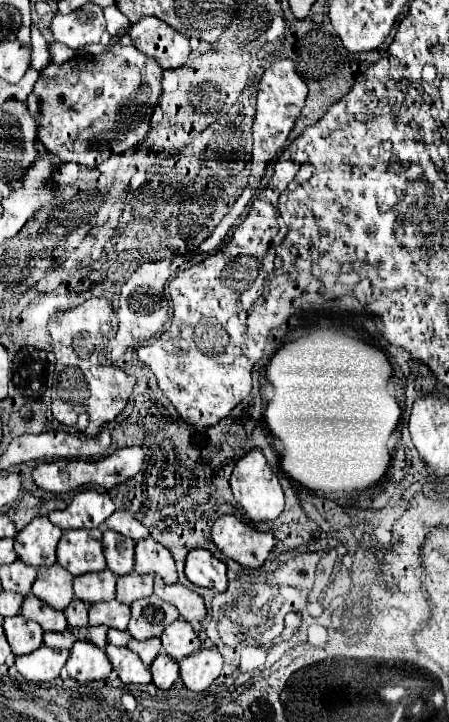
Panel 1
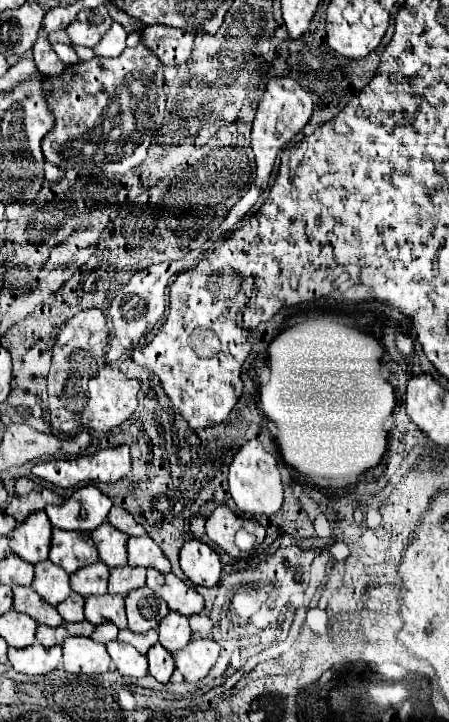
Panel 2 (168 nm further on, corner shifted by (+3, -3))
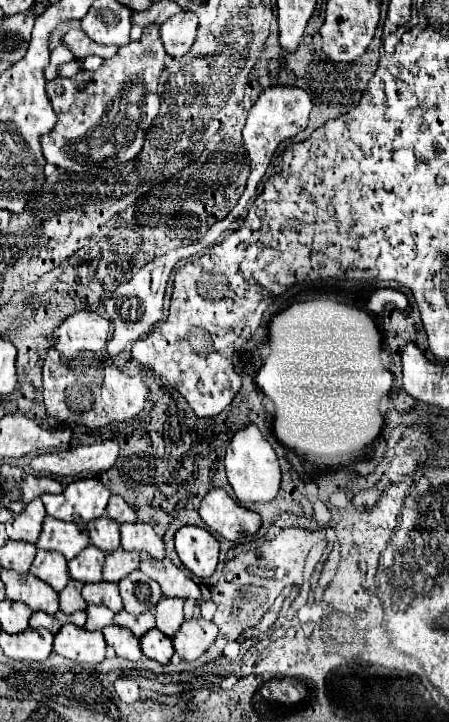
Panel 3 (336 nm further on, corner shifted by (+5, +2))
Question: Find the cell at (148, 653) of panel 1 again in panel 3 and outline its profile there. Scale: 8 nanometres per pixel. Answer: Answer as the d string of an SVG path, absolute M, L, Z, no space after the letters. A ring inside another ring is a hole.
M120 611L120 613L114 615L114 625L130 629L136 635L136 639L140 639L144 633L148 633L148 631L152 631L156 627L154 615L150 611L140 613L140 615L130 615L126 611Z

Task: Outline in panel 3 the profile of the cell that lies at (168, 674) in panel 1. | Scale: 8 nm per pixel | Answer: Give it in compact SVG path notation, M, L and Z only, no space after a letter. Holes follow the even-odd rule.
M154 629L154 631L146 633L146 635L140 639L140 645L142 645L142 653L144 653L148 659L158 661L160 665L170 663L170 657L172 657L172 653L174 653L170 637L166 637L166 635L162 635L160 631Z

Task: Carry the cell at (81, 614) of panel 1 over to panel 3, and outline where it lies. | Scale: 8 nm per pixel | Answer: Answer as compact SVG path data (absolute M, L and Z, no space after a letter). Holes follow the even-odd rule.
M70 581L64 591L60 591L60 611L64 613L76 613L76 611L84 611L86 609L86 601L82 599L80 595L80 589L82 589L82 583L76 583L76 581Z

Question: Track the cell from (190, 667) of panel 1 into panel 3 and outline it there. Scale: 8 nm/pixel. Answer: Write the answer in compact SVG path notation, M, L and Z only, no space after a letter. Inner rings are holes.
M190 619L184 621L180 631L172 637L174 651L184 661L196 661L218 637L218 627L212 621Z

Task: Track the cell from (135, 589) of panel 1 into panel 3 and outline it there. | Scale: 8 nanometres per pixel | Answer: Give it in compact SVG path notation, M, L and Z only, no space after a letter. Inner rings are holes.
M116 549L114 553L106 555L106 565L104 565L104 581L110 583L118 583L120 579L124 579L126 575L130 575L132 571L138 569L140 563L140 555L136 551L128 553L124 549Z

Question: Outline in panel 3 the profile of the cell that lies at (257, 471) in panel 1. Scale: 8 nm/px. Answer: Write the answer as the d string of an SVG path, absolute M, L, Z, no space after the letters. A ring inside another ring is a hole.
M248 425L246 429L240 429L228 449L226 449L226 475L228 481L238 497L240 503L266 503L272 501L280 491L280 465L276 451L266 441L266 437L258 431L256 425Z

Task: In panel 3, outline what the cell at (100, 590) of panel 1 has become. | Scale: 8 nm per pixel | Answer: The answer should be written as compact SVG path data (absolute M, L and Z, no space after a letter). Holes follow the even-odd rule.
M88 545L80 555L76 555L72 561L68 561L70 577L80 583L100 583L102 579L102 567L104 567L106 555L94 547Z

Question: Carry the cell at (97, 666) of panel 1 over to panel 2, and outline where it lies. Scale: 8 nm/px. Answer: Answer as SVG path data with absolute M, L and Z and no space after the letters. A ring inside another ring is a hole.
M70 636L62 644L64 670L72 674L102 674L110 666L110 656L104 644L84 636Z

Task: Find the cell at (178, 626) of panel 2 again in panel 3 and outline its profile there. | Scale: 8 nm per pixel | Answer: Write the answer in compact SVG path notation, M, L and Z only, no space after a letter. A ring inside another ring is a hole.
M164 597L160 603L154 607L156 615L156 629L162 631L166 637L172 637L178 627L184 623L184 613L182 613L182 599L172 599Z

